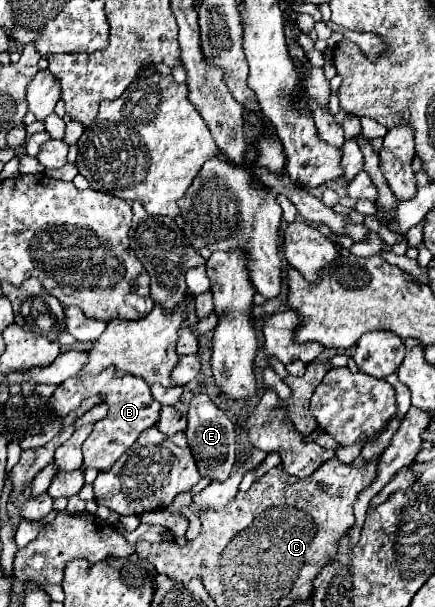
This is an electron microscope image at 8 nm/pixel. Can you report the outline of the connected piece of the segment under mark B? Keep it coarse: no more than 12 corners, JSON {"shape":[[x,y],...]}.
{"shape":[[114,368],[72,376],[52,420],[102,396],[108,414],[82,444],[84,468],[108,472],[158,422],[146,380]]}

